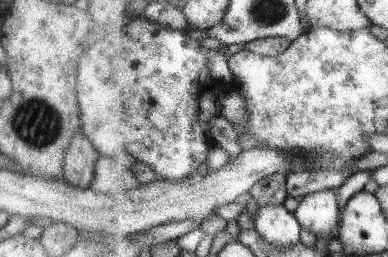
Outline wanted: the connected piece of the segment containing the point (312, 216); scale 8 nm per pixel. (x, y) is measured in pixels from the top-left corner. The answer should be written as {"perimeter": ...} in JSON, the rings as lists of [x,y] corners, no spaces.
{"perimeter":[[[323,189],[299,202],[295,216],[303,228],[316,234],[332,234],[341,224],[336,189]]]}

